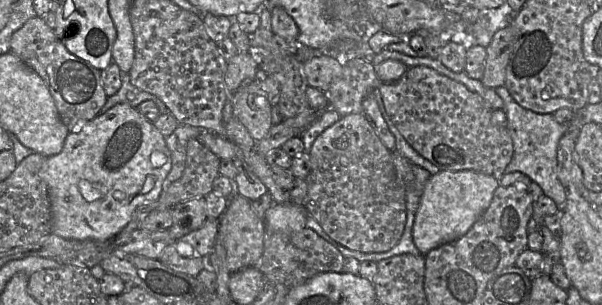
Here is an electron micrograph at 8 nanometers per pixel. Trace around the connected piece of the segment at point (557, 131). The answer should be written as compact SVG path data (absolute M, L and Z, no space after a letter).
M506 87L494 89L503 100L503 111L507 116L506 129L513 143L513 157L505 172L521 172L536 182L544 194L556 202L561 210L566 202L566 189L558 179L557 149L559 140L568 129L568 124L560 124L553 114L541 114L528 110L518 104Z

